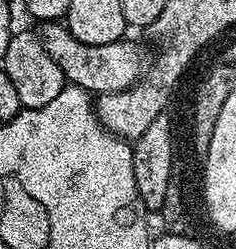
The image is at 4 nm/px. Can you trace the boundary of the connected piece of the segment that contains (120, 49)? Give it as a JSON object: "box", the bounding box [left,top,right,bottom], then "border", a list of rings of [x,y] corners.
{"box":[37,23,145,93],"border":[[[43,23],[37,29],[41,43],[49,54],[49,59],[61,67],[64,82],[81,87],[86,93],[116,93],[128,89],[139,80],[145,69],[145,60],[130,39],[113,43],[81,43],[67,30],[63,23]]]}

